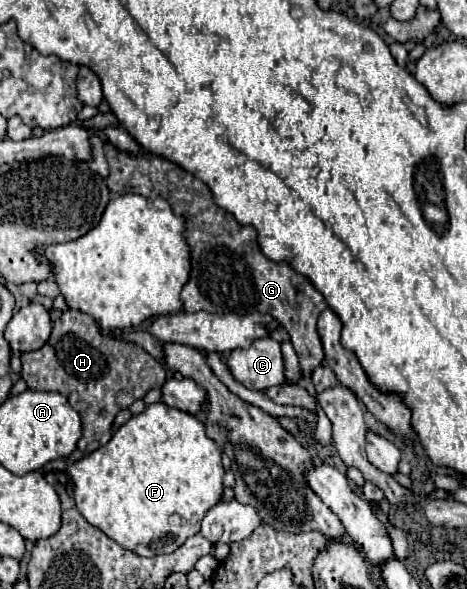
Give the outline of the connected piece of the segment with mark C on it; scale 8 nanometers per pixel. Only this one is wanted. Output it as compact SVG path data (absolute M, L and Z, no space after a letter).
M259 338L247 350L233 350L227 368L249 390L263 392L269 386L285 384L281 344L273 338Z

